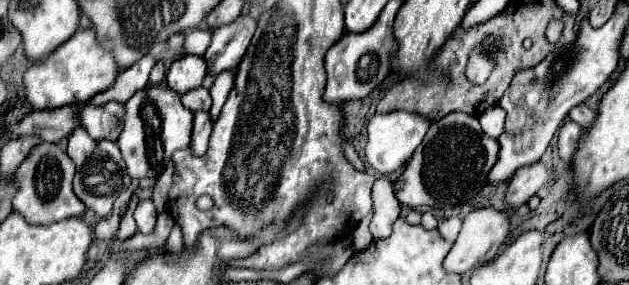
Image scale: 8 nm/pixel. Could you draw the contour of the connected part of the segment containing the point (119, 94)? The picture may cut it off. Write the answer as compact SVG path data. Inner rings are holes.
M145 55L143 59L133 63L129 69L119 71L113 89L107 89L105 93L97 93L97 97L93 97L89 103L91 105L105 105L109 101L117 101L117 103L129 101L137 91L147 87L149 73L151 73L153 65L155 65L155 59Z

